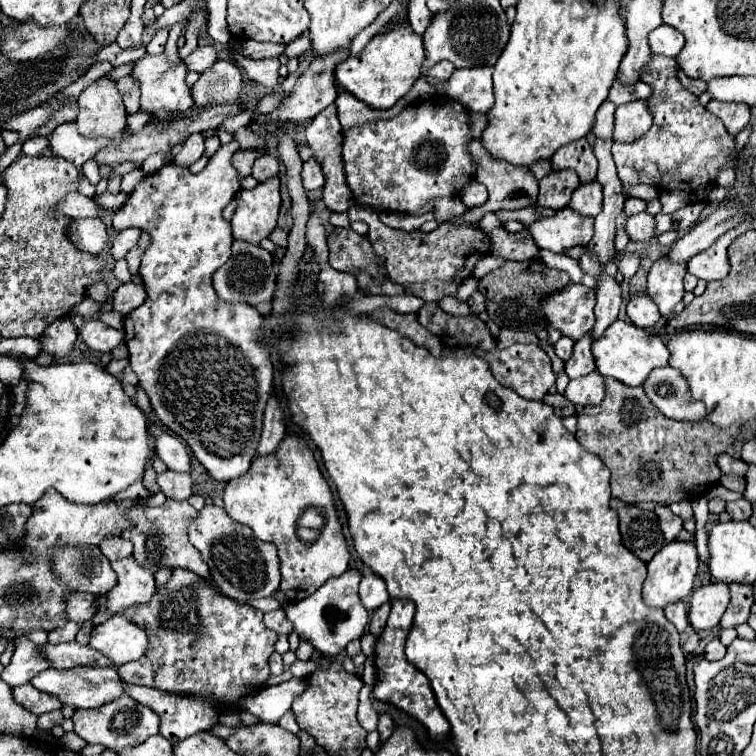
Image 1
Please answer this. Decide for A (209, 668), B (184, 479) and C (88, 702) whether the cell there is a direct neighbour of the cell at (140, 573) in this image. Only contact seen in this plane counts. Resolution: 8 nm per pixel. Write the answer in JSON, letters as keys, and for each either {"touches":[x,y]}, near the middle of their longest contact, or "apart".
{"A":{"touches":[140,603]},"B":"apart","C":"apart"}

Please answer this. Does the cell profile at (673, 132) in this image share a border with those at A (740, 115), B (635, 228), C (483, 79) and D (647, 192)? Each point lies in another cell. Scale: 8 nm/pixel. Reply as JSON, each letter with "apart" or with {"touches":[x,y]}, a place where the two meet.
{"A":{"touches":[720,120]},"B":"apart","C":"apart","D":{"touches":[644,183]}}

